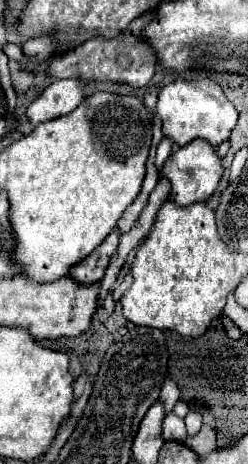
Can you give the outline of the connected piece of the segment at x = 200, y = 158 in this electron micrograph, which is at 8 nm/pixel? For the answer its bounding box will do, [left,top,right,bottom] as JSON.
[161,141,223,207]

